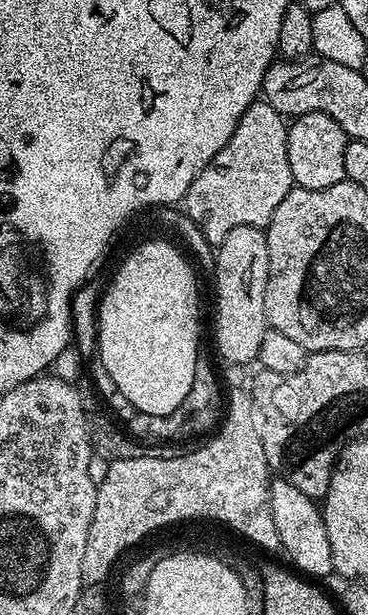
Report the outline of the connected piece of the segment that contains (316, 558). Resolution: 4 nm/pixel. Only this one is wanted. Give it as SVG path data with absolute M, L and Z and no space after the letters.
M274 476L270 479L270 507L276 532L280 532L280 547L290 557L289 565L314 580L331 577L334 574L332 544L328 544L328 528L324 528L319 503L304 496L300 488Z

